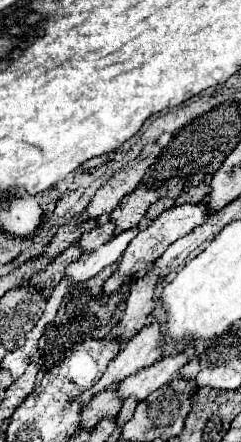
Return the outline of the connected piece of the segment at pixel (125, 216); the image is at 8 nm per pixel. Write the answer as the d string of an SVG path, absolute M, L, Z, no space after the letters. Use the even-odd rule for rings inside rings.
M139 184L139 187L133 193L123 197L111 213L111 221L115 223L115 235L119 231L123 233L123 231L135 227L145 217L151 203L155 203L155 201L148 195L142 184Z

